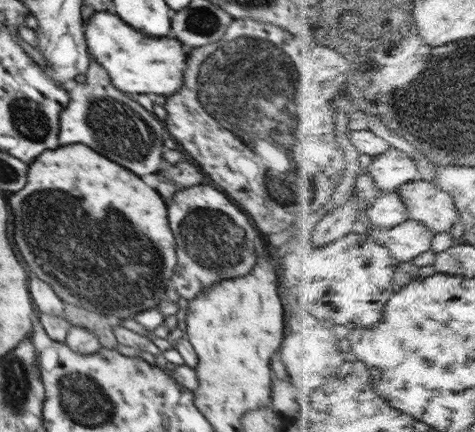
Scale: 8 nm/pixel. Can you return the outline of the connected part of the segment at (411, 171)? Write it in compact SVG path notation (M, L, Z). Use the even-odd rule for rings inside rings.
M390 148L386 153L373 157L368 174L383 192L396 192L399 188L419 179L420 169L412 156L400 149Z

